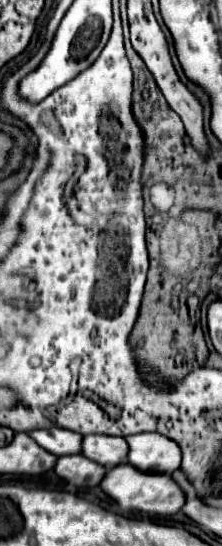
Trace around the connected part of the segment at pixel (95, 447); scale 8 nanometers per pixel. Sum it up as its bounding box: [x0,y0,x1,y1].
[82,435,128,467]

